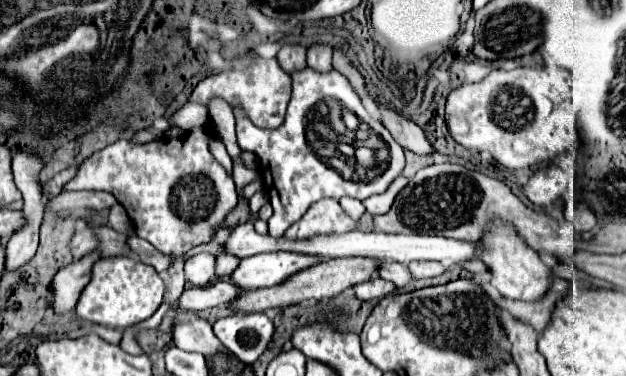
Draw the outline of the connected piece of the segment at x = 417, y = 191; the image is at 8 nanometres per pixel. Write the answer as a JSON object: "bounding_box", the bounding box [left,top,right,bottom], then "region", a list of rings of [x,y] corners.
{"bounding_box":[374,164,576,262],"region":[[[432,164],[420,170],[404,190],[396,196],[392,208],[384,216],[374,216],[376,232],[390,234],[436,234],[454,240],[476,242],[484,234],[486,220],[500,216],[512,222],[528,246],[534,248],[540,256],[552,256],[560,262],[572,262],[576,254],[576,230],[572,222],[558,222],[544,212],[534,212],[512,194],[512,190],[482,172],[468,170],[460,164]]]}

